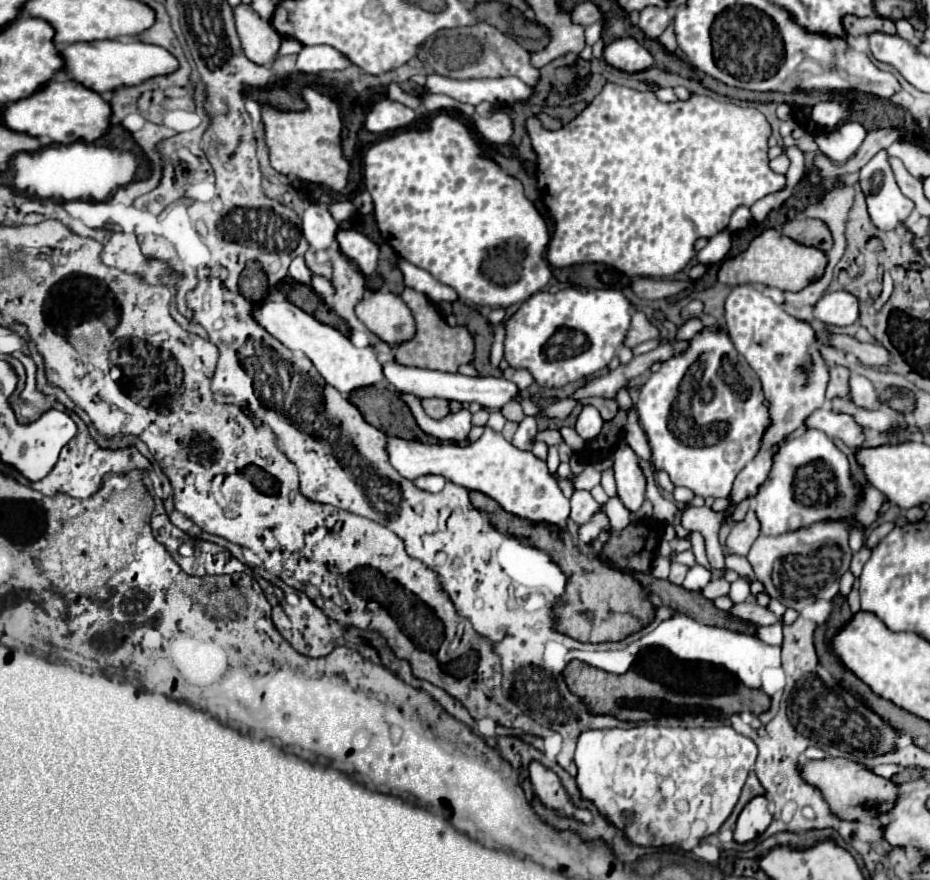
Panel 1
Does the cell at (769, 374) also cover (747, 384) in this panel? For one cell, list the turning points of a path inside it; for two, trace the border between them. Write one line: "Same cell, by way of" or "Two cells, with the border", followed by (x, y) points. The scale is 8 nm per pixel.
Two cells, with the border (728, 333), (736, 350), (746, 359), (750, 368), (754, 369), (762, 385), (767, 413), (769, 414), (769, 424), (763, 431), (762, 437)

